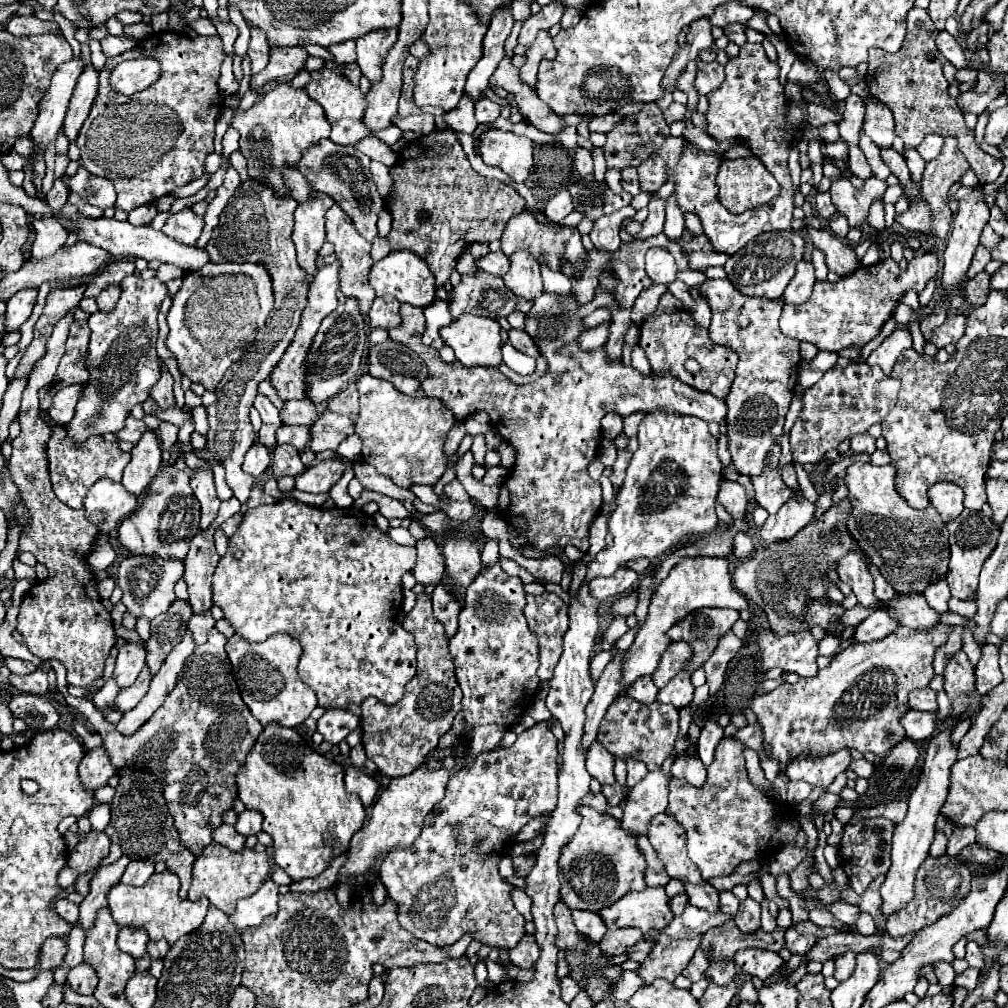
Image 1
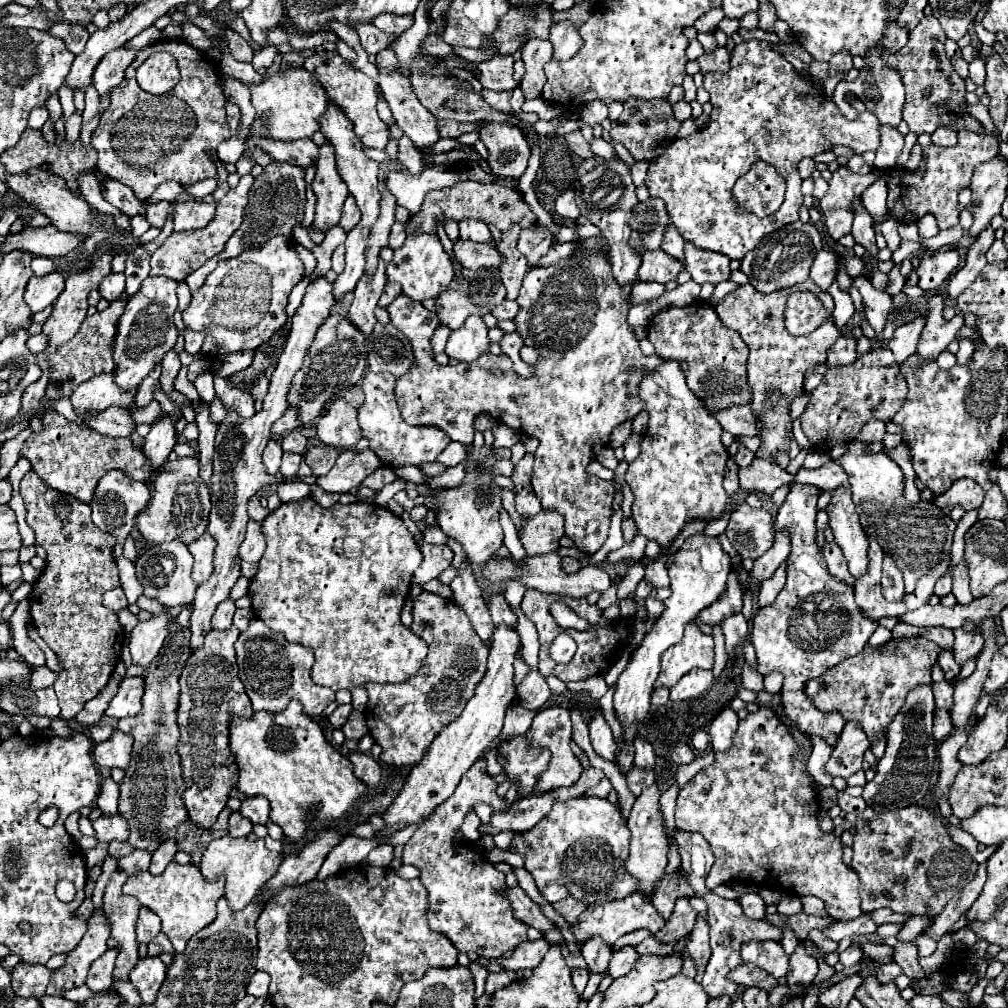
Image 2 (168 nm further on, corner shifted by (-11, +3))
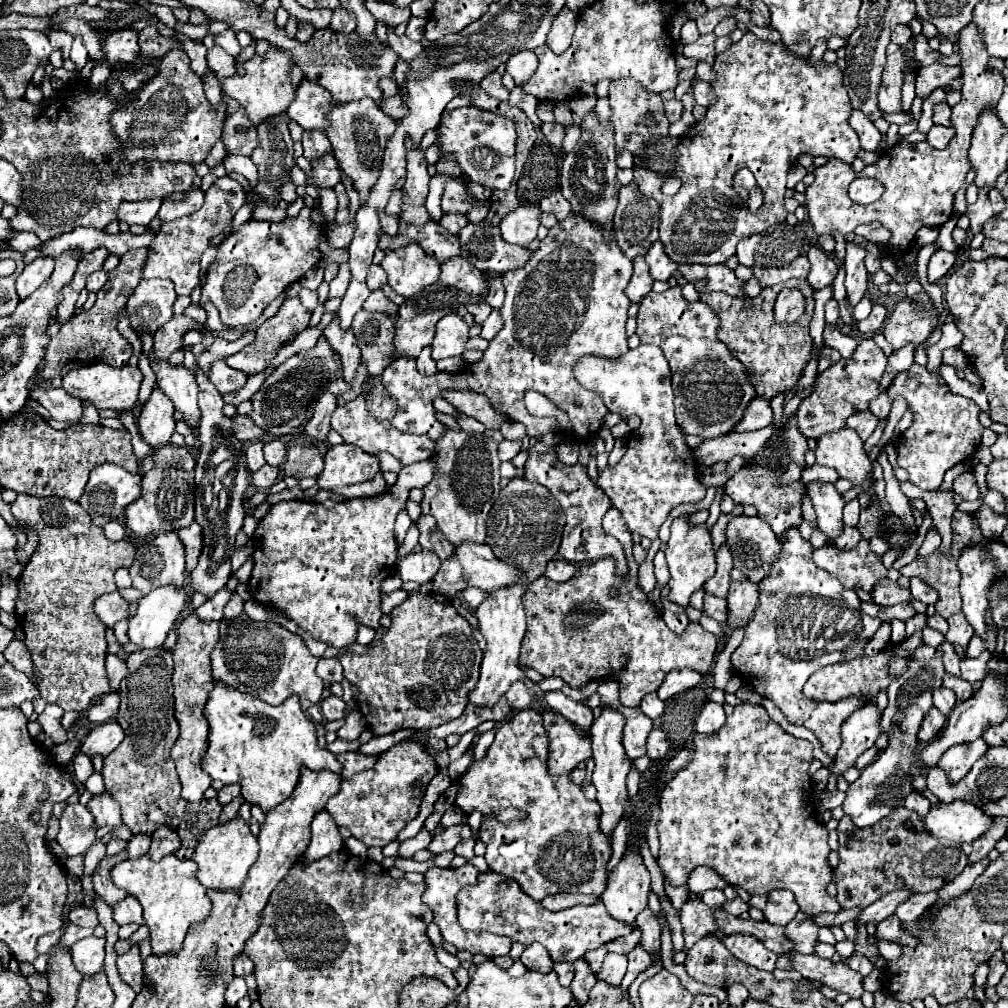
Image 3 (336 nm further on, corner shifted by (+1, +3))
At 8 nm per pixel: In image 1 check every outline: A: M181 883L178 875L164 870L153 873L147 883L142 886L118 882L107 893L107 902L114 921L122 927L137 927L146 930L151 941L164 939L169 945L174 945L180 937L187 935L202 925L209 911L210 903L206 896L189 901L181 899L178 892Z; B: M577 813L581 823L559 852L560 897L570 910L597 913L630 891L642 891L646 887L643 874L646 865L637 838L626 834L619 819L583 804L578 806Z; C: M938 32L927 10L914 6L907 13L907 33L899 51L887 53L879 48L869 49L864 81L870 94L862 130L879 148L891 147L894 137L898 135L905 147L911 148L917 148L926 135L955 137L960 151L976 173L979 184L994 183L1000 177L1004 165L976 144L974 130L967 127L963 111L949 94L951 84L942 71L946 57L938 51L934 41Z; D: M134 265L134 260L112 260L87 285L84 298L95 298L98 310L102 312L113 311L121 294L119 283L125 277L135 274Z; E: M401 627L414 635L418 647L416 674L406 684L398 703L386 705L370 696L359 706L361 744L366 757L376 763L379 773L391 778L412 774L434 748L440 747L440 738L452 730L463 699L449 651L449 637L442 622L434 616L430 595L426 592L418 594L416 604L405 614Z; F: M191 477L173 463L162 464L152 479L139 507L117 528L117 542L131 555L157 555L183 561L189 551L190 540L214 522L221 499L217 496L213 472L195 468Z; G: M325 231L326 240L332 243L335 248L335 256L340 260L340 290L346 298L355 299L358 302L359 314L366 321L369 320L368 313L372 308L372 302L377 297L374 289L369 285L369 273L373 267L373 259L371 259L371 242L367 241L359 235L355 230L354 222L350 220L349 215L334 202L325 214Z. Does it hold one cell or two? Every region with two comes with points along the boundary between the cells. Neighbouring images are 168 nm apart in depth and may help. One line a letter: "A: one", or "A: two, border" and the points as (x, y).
A: one
B: one
C: two, border (869, 96), (875, 96), (887, 106), (892, 114), (895, 135)
D: two, border (118, 284), (111, 282), (94, 297)
E: one
F: two, border (189, 476), (189, 486), (200, 507), (199, 525), (201, 527)
G: one

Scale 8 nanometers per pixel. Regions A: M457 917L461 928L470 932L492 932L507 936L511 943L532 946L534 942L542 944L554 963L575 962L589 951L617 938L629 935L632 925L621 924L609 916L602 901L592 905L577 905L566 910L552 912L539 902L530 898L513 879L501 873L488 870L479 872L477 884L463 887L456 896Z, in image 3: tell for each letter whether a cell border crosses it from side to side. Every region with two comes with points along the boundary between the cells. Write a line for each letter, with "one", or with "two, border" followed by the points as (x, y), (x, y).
A: one

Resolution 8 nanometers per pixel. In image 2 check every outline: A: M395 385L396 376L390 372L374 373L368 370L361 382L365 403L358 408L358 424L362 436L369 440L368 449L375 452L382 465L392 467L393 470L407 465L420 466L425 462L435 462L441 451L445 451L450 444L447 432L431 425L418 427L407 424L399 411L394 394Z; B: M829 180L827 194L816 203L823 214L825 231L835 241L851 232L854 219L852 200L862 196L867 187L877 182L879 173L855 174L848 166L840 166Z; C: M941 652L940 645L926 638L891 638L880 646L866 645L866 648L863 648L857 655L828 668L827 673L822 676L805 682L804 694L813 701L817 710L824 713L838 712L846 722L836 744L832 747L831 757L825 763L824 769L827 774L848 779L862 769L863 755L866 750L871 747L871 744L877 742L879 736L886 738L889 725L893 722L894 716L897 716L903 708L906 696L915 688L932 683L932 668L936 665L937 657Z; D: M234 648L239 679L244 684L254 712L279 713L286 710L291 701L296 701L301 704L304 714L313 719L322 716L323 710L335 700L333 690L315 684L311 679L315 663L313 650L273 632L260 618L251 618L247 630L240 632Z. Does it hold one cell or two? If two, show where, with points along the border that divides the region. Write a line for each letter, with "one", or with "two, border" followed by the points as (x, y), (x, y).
A: one
B: one
C: two, border (846, 723), (848, 721), (858, 723), (871, 743)
D: one

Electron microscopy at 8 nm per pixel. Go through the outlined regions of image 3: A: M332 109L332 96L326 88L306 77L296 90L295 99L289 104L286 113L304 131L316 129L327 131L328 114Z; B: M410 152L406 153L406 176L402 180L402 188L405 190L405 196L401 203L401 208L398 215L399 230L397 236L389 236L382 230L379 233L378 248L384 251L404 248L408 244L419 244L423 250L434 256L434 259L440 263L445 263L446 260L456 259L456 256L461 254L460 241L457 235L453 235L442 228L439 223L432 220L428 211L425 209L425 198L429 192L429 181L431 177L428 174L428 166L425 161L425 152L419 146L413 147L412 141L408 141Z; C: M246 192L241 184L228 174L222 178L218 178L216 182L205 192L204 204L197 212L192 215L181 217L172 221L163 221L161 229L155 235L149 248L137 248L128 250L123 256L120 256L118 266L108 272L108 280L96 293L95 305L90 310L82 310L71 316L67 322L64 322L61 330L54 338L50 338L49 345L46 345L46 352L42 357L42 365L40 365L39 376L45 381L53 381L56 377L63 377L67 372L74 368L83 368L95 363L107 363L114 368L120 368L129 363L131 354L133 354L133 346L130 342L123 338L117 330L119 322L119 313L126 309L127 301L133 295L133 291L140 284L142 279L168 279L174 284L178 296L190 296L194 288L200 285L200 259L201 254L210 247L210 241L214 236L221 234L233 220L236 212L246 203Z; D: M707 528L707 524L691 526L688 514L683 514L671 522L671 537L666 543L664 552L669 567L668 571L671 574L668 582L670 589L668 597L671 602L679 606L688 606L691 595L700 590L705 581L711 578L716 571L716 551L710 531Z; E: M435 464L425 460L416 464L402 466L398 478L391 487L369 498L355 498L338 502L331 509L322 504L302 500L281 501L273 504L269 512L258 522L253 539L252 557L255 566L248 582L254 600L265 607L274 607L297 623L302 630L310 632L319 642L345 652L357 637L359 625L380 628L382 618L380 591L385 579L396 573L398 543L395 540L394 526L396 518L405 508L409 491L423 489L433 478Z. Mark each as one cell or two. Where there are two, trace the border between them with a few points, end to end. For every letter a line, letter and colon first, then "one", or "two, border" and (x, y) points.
A: one
B: one
C: two, border (148, 248), (145, 264), (141, 270), (143, 278)
D: one
E: one

